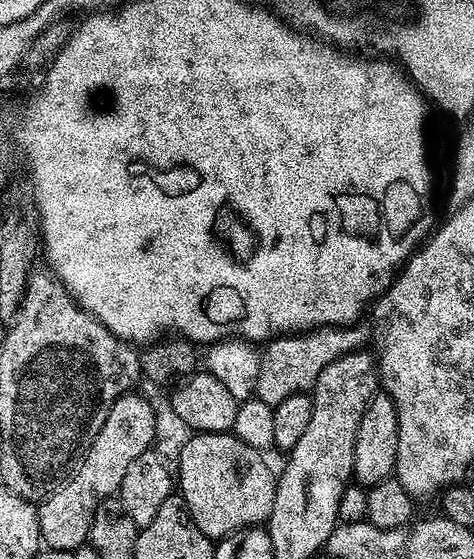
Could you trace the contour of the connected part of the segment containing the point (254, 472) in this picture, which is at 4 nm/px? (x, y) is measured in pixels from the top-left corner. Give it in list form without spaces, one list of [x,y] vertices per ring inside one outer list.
[[[201,431],[189,434],[189,439],[180,447],[180,460],[174,463],[174,479],[178,484],[178,494],[184,499],[186,509],[206,533],[206,537],[213,541],[224,539],[243,527],[255,527],[267,524],[270,513],[274,509],[274,497],[276,496],[277,476],[272,475],[268,463],[263,454],[254,450],[250,445],[243,443],[234,433],[210,433]]]

